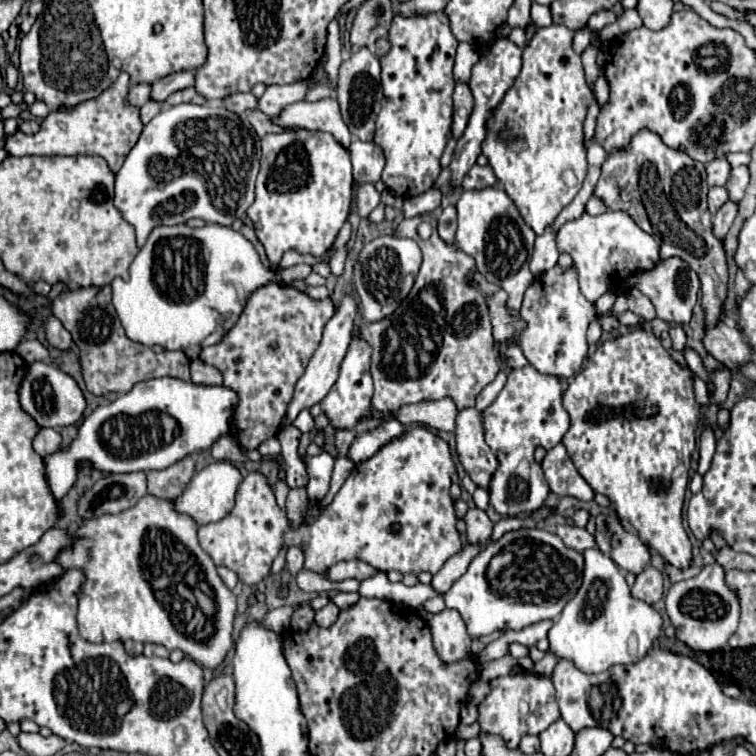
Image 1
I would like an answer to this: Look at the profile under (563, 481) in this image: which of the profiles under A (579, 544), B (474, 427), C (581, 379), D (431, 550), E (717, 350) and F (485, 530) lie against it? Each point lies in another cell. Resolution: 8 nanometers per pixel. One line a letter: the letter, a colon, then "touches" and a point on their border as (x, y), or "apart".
A: apart
B: apart
C: touches (576, 468)
D: apart
E: apart
F: apart

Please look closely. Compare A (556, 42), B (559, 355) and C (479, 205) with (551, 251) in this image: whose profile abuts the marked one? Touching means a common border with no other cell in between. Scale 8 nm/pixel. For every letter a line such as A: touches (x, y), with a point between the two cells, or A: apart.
A: touches (544, 230)
B: touches (547, 269)
C: touches (530, 258)

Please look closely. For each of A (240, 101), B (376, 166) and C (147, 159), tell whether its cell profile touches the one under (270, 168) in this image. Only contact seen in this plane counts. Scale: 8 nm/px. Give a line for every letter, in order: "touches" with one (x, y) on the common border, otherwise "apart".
A: apart
B: touches (350, 162)
C: touches (256, 176)

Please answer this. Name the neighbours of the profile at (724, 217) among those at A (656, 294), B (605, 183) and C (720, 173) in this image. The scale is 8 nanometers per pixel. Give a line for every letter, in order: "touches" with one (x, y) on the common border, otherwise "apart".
A: apart
B: touches (713, 231)
C: apart

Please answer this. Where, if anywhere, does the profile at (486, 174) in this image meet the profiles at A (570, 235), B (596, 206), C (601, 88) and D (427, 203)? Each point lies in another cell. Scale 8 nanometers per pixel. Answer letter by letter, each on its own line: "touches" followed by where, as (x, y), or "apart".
A: apart
B: apart
C: apart
D: apart

